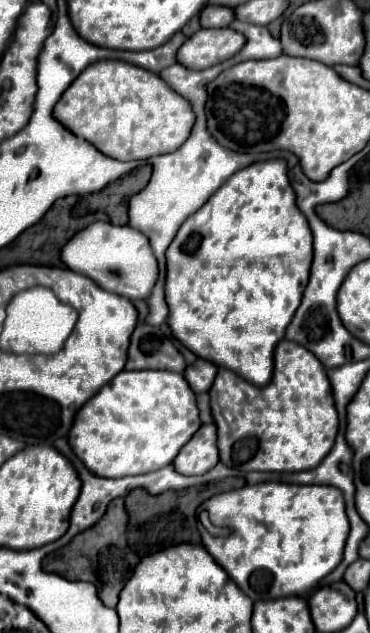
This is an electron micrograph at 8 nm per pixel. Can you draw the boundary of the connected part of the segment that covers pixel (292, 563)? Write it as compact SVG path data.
M258 483L252 487L242 487L238 491L216 495L208 499L202 509L208 511L212 525L228 527L232 531L228 537L214 537L200 531L202 545L252 601L304 595L342 561L344 541L348 537L350 525L344 511L344 497L336 487Z

